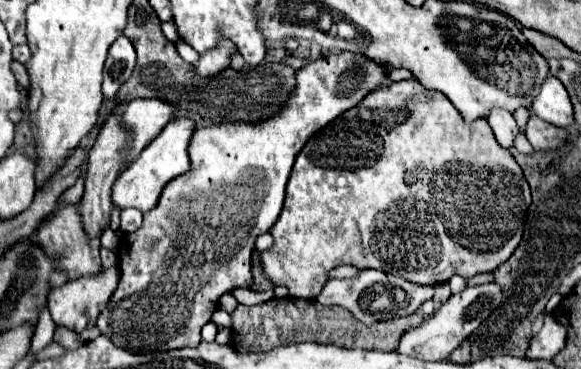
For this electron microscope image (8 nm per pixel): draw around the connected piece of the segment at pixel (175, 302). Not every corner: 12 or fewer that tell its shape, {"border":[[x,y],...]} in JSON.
{"border":[[327,53],[277,117],[199,125],[193,169],[121,237],[97,319],[129,353],[197,347],[249,287],[311,135],[389,65]]}

